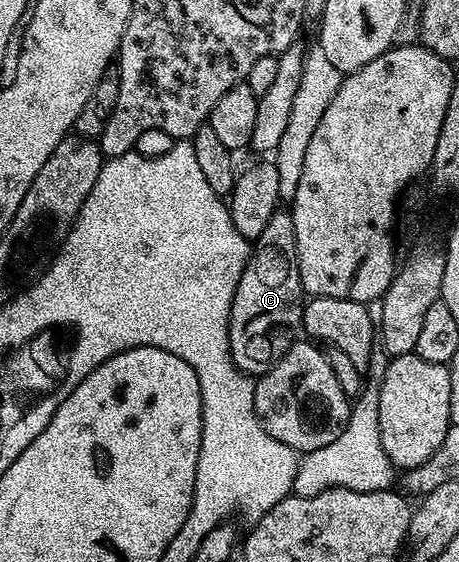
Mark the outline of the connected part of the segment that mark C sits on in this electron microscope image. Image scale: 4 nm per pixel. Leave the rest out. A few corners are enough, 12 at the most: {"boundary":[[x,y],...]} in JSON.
{"boundary":[[294,214],[253,241],[230,311],[230,353],[251,378],[302,326]]}

